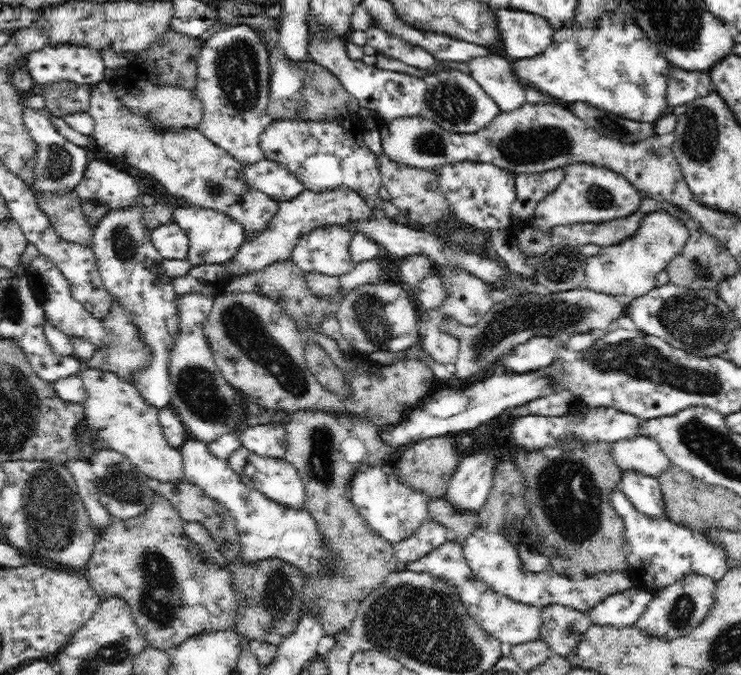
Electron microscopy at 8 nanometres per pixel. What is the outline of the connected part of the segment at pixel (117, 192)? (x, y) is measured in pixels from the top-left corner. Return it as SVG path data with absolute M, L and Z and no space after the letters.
M92 160L89 162L88 167L85 168L84 178L75 188L78 199L80 199L80 205L82 213L86 216L90 227L96 230L101 220L105 218L109 212L114 212L118 208L140 208L146 207L153 202L162 202L164 204L170 204L173 207L188 207L188 203L181 197L169 196L167 193L162 194L159 198L154 198L152 193L156 190L142 191L140 184L129 175L126 171L122 171L117 167L105 163L104 161Z

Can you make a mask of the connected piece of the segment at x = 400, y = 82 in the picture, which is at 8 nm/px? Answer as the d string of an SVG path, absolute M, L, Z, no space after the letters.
M308 31L307 51L312 61L334 73L342 86L358 99L361 108L374 110L382 121L420 116L438 123L444 130L470 134L486 128L501 113L496 101L470 74L447 69L424 77L384 70L352 60L347 53L347 39L332 34L314 34Z

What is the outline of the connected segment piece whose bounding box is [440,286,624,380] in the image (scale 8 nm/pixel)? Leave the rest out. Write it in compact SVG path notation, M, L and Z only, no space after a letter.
M573 289L550 296L540 297L538 294L528 294L510 302L494 303L492 308L474 326L464 326L454 318L444 318L440 330L446 331L459 340L460 352L458 360L452 369L456 378L473 378L486 370L488 366L494 366L520 344L537 336L565 336L565 349L584 352L594 346L599 340L590 330L606 330L608 324L614 318L622 316L624 304L620 304L614 296L608 293L598 293L585 289Z

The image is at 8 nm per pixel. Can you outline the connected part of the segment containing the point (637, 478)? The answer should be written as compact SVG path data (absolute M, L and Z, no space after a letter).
M626 471L621 475L622 493L632 501L638 511L649 517L668 519L665 516L664 499L660 491L657 477L638 474L636 471Z

